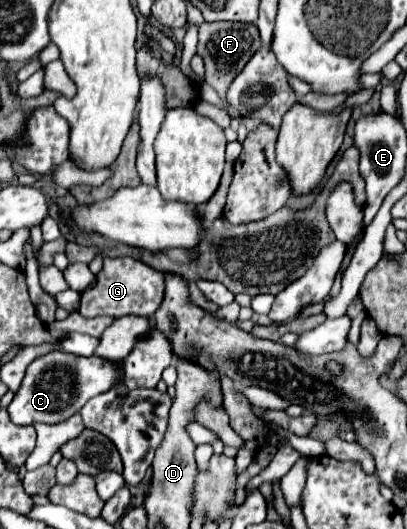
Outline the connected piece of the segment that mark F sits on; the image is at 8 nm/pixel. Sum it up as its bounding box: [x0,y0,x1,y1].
[198,23,260,97]

